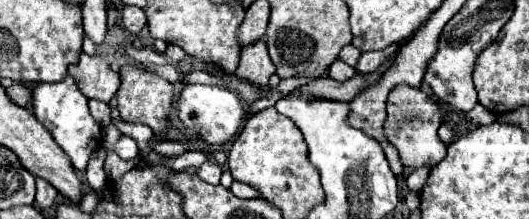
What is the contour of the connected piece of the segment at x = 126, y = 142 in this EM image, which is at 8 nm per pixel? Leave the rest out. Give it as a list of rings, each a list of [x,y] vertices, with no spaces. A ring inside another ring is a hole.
[[[121,135],[119,137],[119,141],[115,143],[115,153],[121,157],[121,159],[133,159],[133,157],[137,157],[137,153],[139,153],[139,147],[137,147],[137,143],[135,143],[135,139],[133,137],[129,137],[129,135]]]

